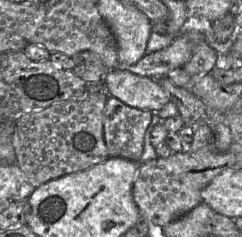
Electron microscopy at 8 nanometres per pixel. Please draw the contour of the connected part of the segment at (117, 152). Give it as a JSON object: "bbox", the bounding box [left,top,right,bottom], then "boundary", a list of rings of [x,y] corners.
{"bbox":[104,96,152,162],"boundary":[[[109,96],[104,108],[104,139],[110,157],[140,162],[152,112],[130,107]]]}

